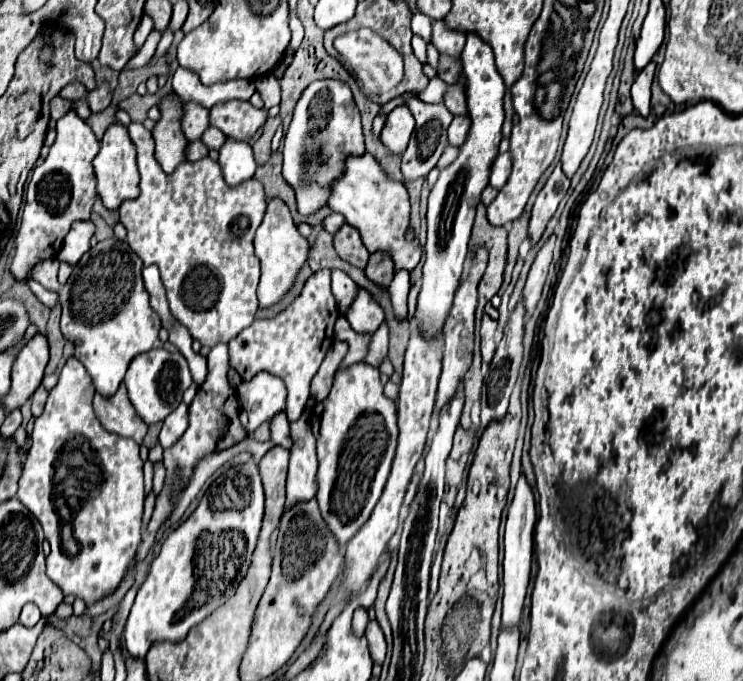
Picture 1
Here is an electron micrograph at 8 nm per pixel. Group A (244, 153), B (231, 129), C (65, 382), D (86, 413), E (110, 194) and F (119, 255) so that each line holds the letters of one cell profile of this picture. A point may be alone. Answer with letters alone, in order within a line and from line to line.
A
B
C D
E
F

